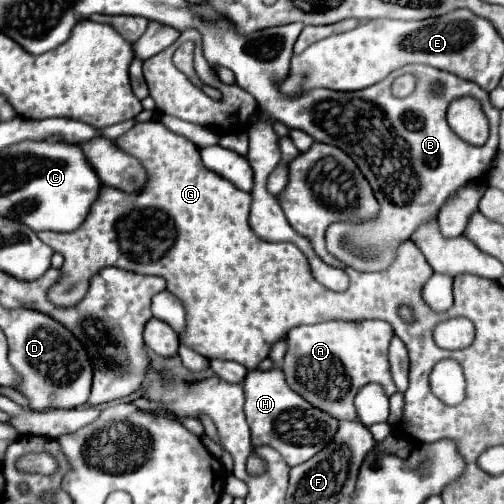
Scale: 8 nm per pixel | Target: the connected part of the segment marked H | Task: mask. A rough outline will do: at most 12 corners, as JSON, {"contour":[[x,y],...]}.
{"contour":[[281,368],[243,380],[253,446],[289,466],[313,458],[339,420],[313,408]]}

